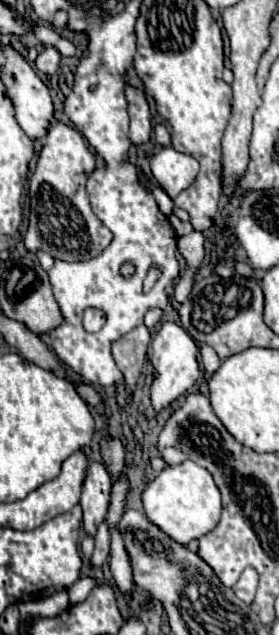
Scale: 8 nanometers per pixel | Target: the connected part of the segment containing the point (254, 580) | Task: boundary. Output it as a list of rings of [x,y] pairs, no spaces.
[[[246,568],[240,576],[240,580],[232,586],[232,590],[242,602],[252,604],[254,594],[256,594],[256,586],[258,586],[258,572],[254,568]]]

